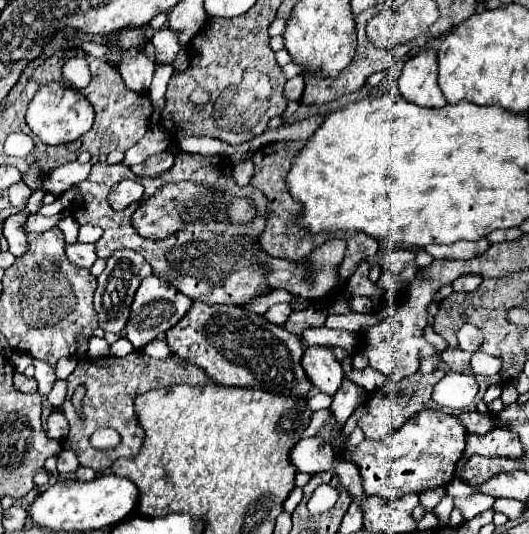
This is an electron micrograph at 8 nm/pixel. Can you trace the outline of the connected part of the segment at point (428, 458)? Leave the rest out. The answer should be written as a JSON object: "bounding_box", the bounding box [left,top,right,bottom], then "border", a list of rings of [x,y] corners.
{"bounding_box":[352,409,466,501],"border":[[[426,409],[410,417],[402,429],[396,429],[382,441],[364,439],[352,451],[352,461],[360,471],[366,493],[394,501],[406,493],[422,493],[426,489],[448,485],[454,479],[454,469],[462,457],[464,441],[466,427],[456,415],[448,415],[440,409]]]}

